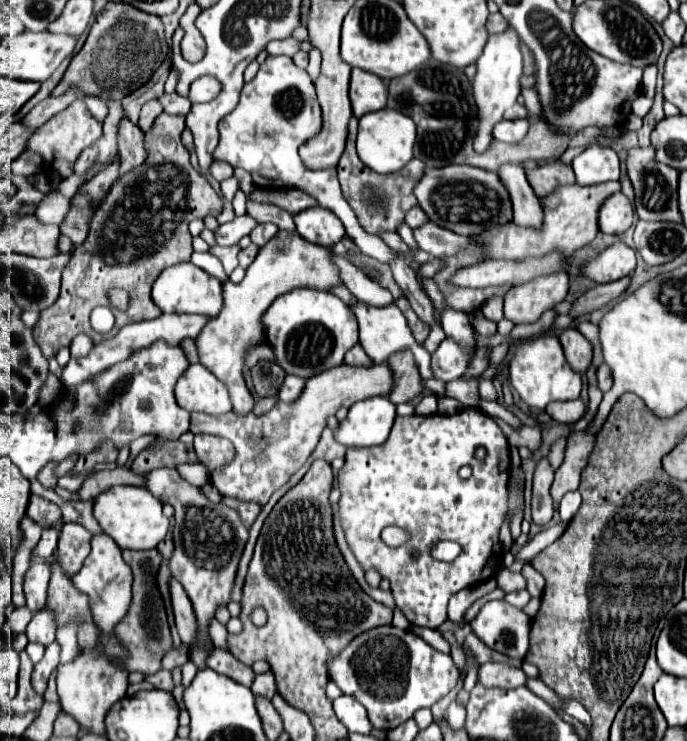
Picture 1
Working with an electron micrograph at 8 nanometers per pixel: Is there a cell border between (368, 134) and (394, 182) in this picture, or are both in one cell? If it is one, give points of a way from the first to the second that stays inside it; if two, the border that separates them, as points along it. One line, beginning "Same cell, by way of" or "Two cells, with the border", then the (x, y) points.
Two cells, with the border (358, 118), (356, 152), (359, 159), (369, 169), (380, 174), (394, 173), (400, 171), (414, 158)

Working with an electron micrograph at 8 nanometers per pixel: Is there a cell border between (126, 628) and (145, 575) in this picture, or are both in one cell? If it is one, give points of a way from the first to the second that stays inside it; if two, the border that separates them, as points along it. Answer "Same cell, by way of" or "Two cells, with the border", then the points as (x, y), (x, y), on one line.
Same cell, by way of (139, 604)

